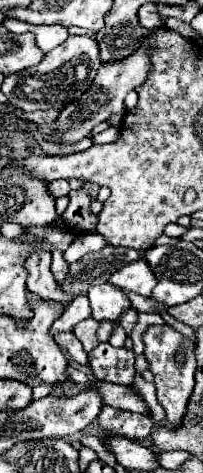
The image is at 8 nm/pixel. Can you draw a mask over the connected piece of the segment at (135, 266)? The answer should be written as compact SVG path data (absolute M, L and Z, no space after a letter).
M138 258L114 272L110 282L122 290L132 290L136 294L152 294L152 288L156 286L158 278L148 266L148 262L144 258Z

